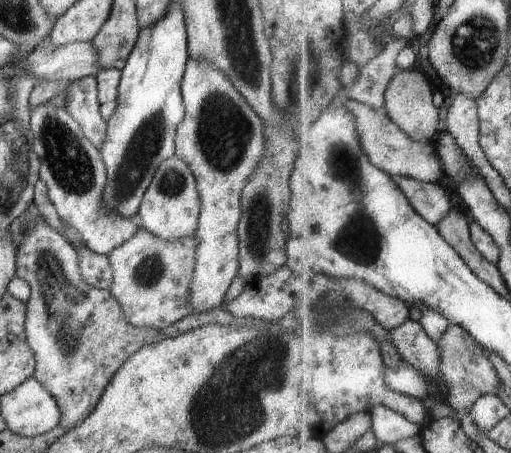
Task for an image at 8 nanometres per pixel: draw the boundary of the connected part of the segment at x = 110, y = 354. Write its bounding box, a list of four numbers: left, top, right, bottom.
[16,202,165,431]

